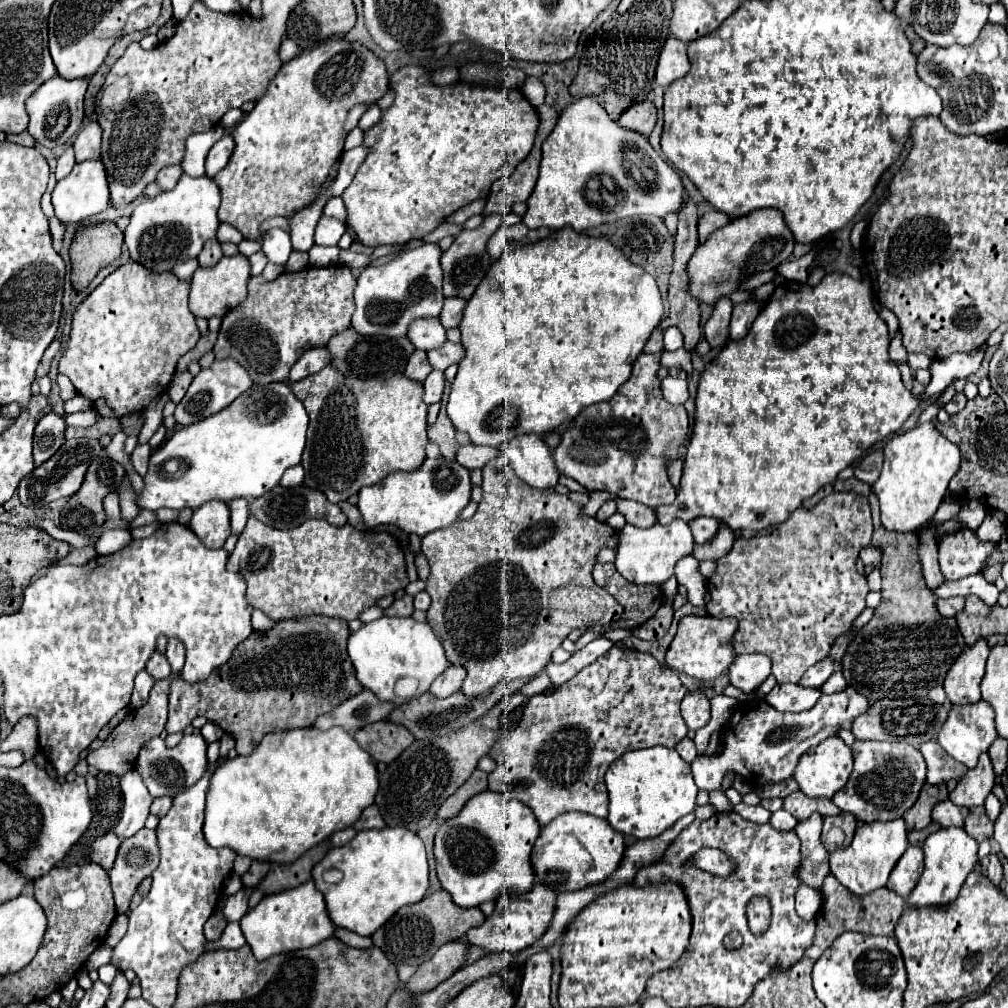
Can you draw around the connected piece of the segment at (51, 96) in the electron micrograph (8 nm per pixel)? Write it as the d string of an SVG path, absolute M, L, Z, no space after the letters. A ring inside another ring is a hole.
M52 76L50 80L42 82L38 90L26 100L26 112L30 116L28 132L36 138L38 144L46 148L62 146L70 140L70 136L80 128L84 120L84 94L86 94L88 80L76 78L76 80L64 80L62 76Z

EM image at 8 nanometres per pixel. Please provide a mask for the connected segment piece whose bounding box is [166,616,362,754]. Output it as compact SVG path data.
M304 616L304 618L290 618L280 620L272 630L266 632L252 632L246 642L242 642L230 662L222 664L202 682L186 682L176 678L170 688L170 716L166 730L168 734L182 732L196 716L204 716L210 722L218 724L224 732L232 734L236 740L238 754L250 754L264 734L274 730L292 730L304 728L314 724L314 718L334 710L344 700L356 696L362 690L362 684L356 680L354 666L346 652L346 640L350 636L348 622L342 618L328 618L328 616Z

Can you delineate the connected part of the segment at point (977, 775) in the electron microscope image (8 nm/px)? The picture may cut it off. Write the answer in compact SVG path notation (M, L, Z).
M984 752L978 758L976 768L968 770L962 780L958 780L958 784L954 786L954 790L950 792L950 800L958 806L980 806L984 804L986 796L992 792L994 786L994 770L992 770L992 762L988 758L988 754Z

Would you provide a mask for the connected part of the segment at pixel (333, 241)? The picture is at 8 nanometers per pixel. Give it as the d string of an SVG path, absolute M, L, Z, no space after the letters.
M320 216L314 232L314 242L320 246L336 246L346 230L347 225L338 218Z

